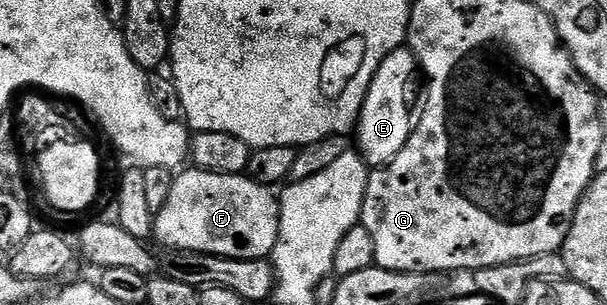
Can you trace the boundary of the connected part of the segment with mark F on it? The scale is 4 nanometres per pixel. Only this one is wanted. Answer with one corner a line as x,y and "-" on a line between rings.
186,168
174,176
171,195
155,214
156,240
161,240
165,249
183,253
210,253
231,259
268,258
277,246
281,218
281,206
273,193
272,188
255,183
248,175
219,175

